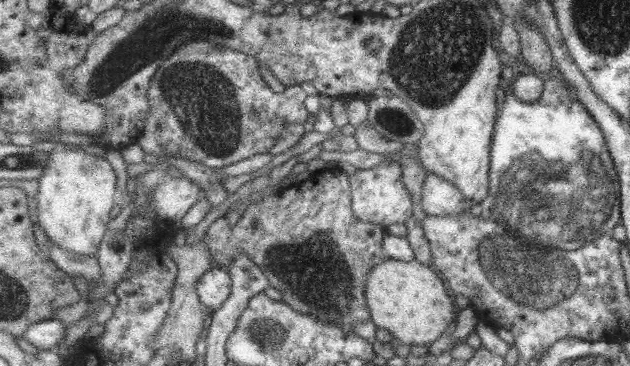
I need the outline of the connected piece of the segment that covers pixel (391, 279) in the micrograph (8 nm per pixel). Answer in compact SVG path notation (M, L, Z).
M388 258L376 266L369 278L367 295L375 324L388 330L402 344L430 345L448 330L454 320L454 304L444 282L432 266L416 259L408 262Z

